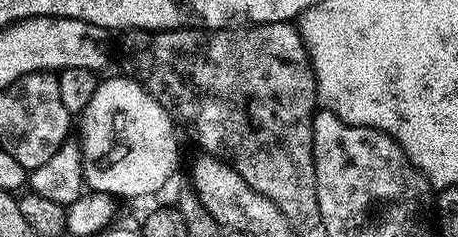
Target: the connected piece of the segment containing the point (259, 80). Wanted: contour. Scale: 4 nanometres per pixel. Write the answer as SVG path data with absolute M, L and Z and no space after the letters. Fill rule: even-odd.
M278 21L278 22L277 22L277 23L269 23L269 24L268 24L268 25L267 25L267 26L266 26L266 27L265 27L265 29L264 29L264 26L261 26L261 25L244 25L244 26L242 26L242 27L236 27L236 28L234 28L234 29L160 29L160 30L158 30L158 31L156 31L156 30L153 30L153 29L129 29L129 30L126 30L126 33L127 33L127 34L128 34L128 35L129 35L129 36L131 36L131 37L139 37L139 79L140 79L140 77L143 77L143 80L142 80L142 81L141 81L141 82L140 82L140 83L139 83L139 84L140 84L140 85L142 85L142 86L143 86L143 88L145 88L145 89L148 89L148 91L150 91L150 92L151 92L151 93L152 93L152 95L154 95L154 96L155 96L155 98L156 98L156 99L157 99L157 103L161 103L161 107L165 107L165 108L166 108L166 109L167 109L167 111L168 111L168 113L170 113L170 114L171 114L171 116L172 116L172 118L175 118L175 119L178 119L178 120L179 120L179 121L180 121L180 122L182 122L182 121L181 121L181 120L183 120L183 121L188 121L188 123L189 123L189 124L191 124L191 125L192 125L192 127L193 127L193 128L195 128L195 133L196 133L196 135L197 135L197 136L199 136L199 141L200 141L200 143L201 143L201 144L203 144L203 145L204 145L204 147L205 147L205 148L207 148L207 149L204 149L204 150L207 150L207 151L208 151L208 152L211 152L211 153L215 153L215 152L216 152L216 150L217 150L217 149L218 149L218 148L219 148L219 147L220 147L220 146L223 146L223 148L224 148L224 149L225 149L225 148L226 148L226 145L227 145L227 135L228 135L228 126L229 126L229 113L225 113L225 107L229 107L229 105L231 105L231 101L233 101L233 99L229 99L229 97L231 97L231 95L233 95L233 97L235 97L235 95L237 95L237 93L239 93L239 95L241 95L241 97L243 97L243 93L316 93L316 91L315 91L315 82L316 82L316 79L315 79L315 68L313 68L313 67L312 67L312 65L311 65L311 57L310 57L310 55L308 55L308 53L307 53L307 48L306 48L306 47L305 47L305 43L304 43L304 42L303 42L303 36L301 36L301 34L299 34L299 32L297 32L297 29L296 29L296 26L295 26L295 25L294 25L294 24L292 24L292 22L289 22L289 21ZM265 29L266 29L266 32L267 32L267 33L275 33L275 34L273 34L273 35L272 35L272 37L271 37L271 38L269 38L269 39L268 39L268 41L267 41L267 45L268 45L268 46L267 46L267 45L263 45L263 33L265 33Z

